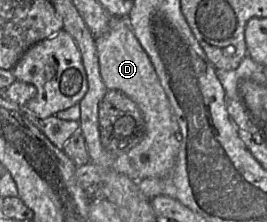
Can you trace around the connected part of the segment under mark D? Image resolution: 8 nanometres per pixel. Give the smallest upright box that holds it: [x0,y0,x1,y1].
[95,17,176,181]

